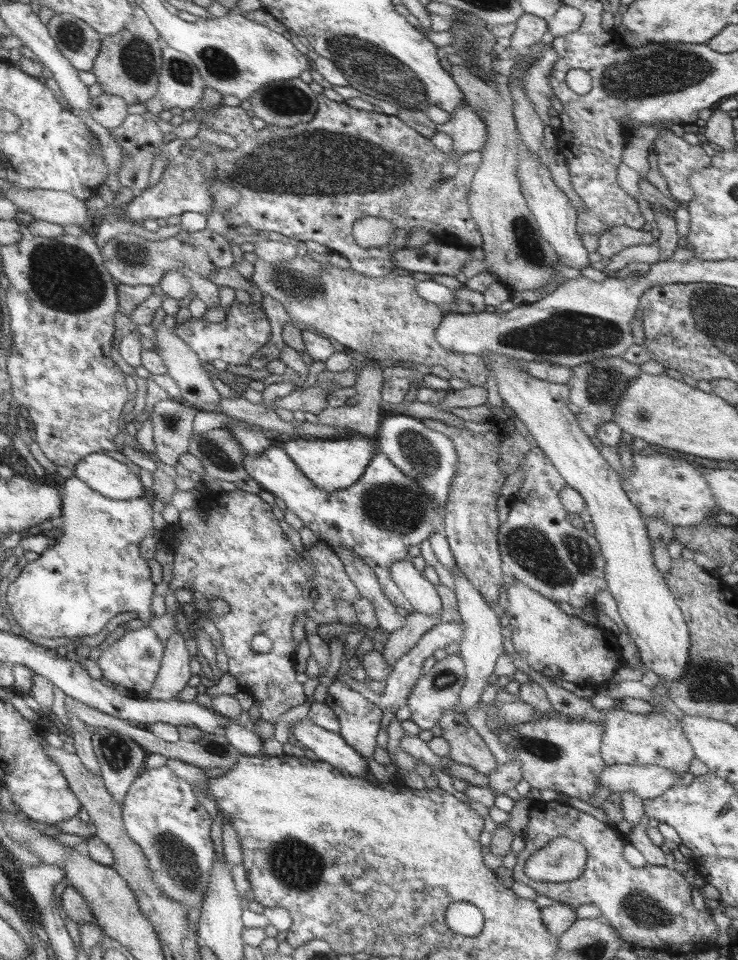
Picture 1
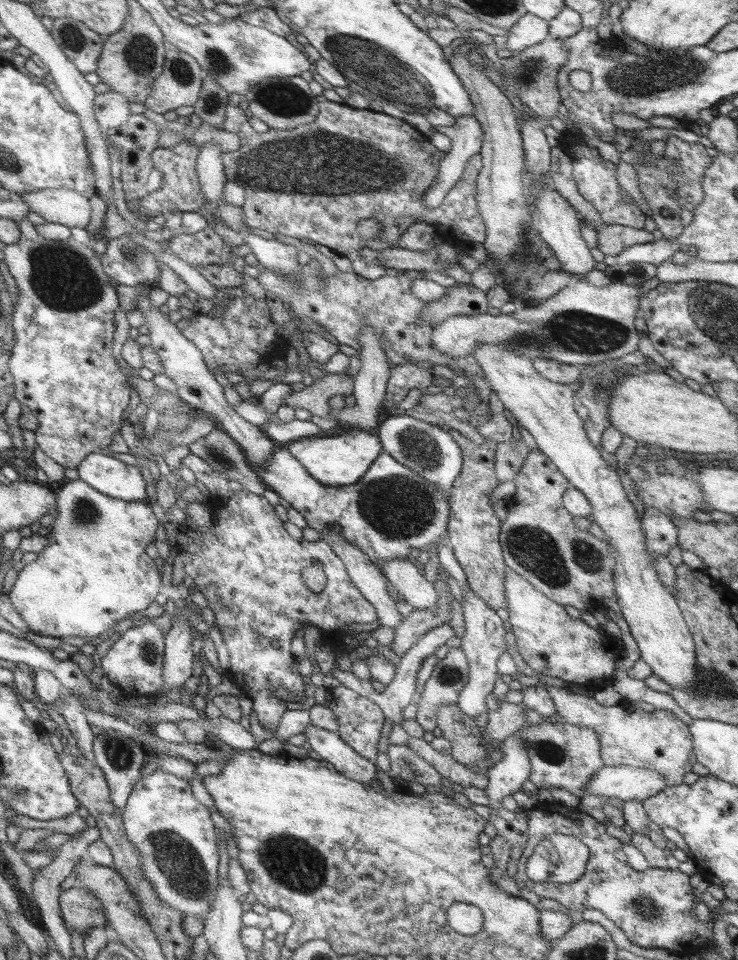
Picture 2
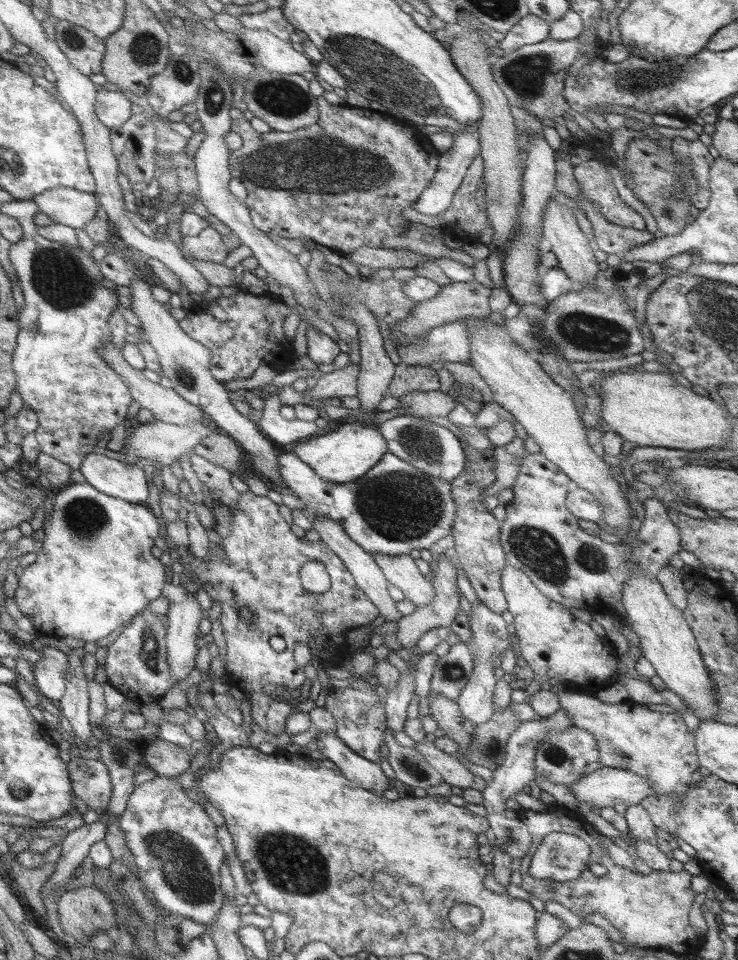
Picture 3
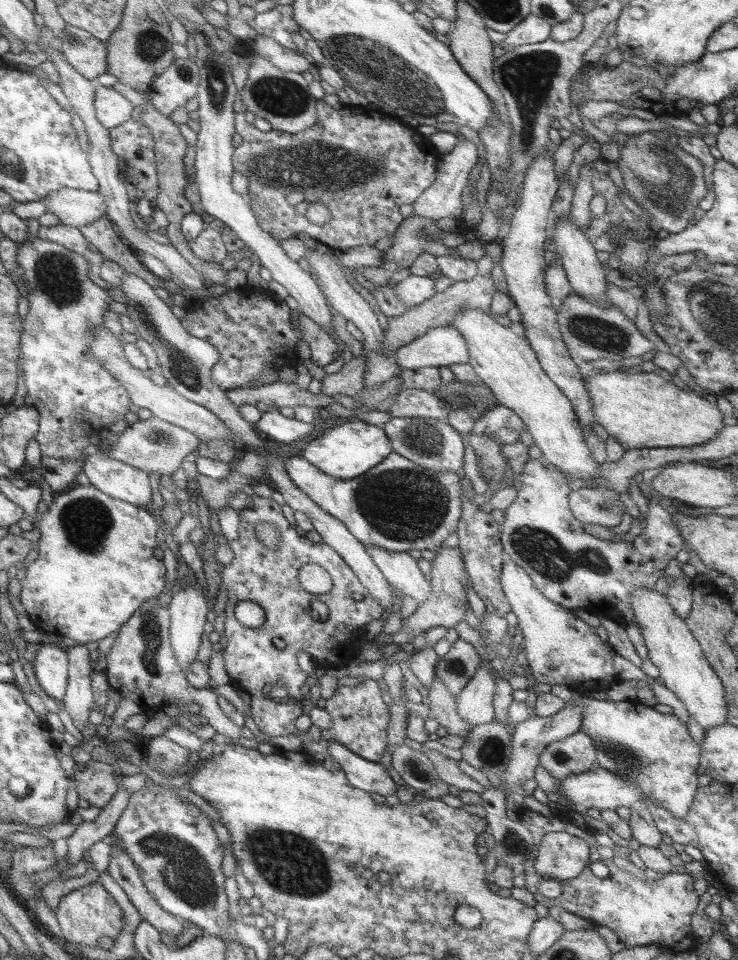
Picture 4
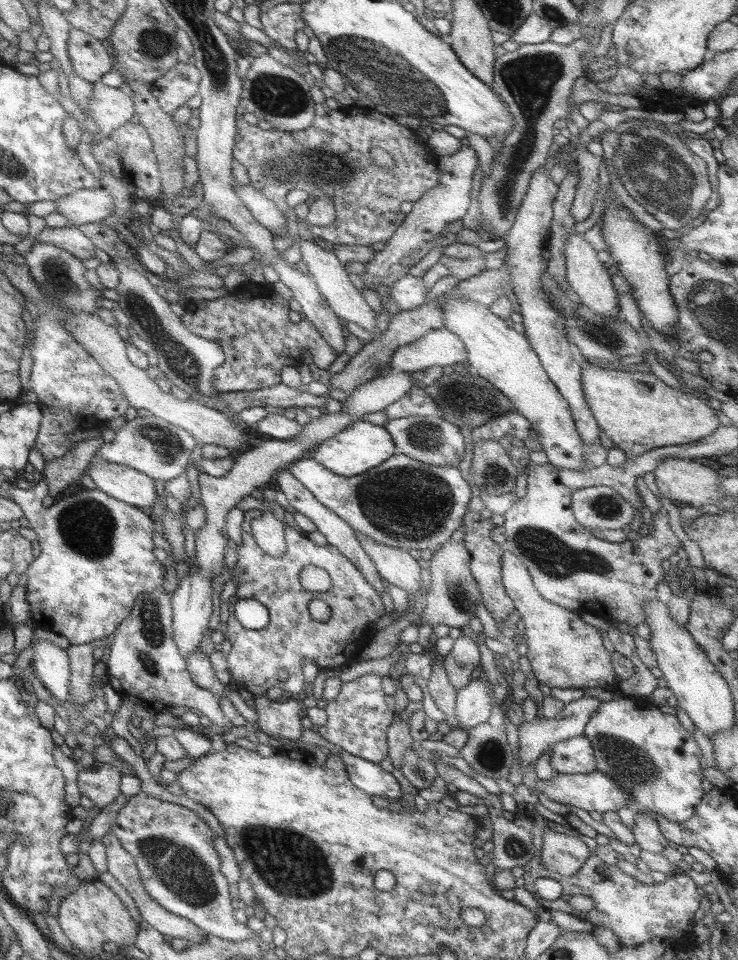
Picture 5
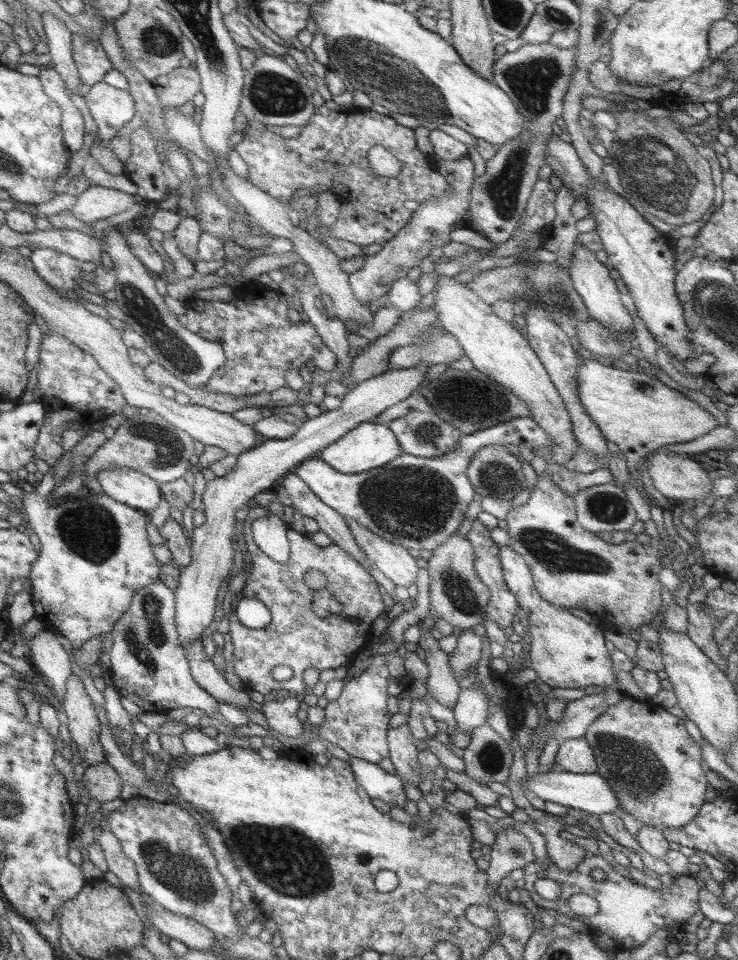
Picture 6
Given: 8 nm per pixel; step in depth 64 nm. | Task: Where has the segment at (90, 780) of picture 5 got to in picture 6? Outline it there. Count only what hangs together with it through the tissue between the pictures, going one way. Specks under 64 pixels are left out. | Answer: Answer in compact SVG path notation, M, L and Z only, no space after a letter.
M105 760L85 768L85 772L79 780L81 780L81 786L87 790L87 794L93 800L97 800L99 804L105 804L105 802L119 798L121 776Z

